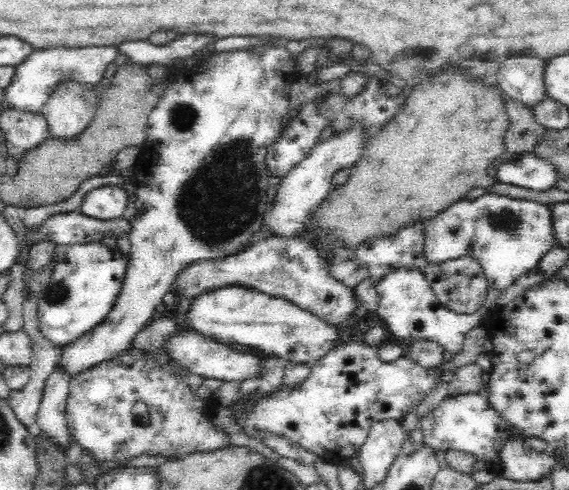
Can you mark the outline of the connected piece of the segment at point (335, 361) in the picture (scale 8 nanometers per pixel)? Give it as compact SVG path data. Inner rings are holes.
M341 342L335 349L324 355L320 361L312 363L309 377L299 387L287 389L281 385L281 391L275 395L269 393L257 403L231 404L230 408L242 427L259 428L281 434L293 443L299 444L309 453L313 453L317 457L326 457L329 462L337 465L338 459L358 457L360 447L363 445L373 421L403 418L415 405L419 405L423 401L425 395L433 393L446 379L441 368L442 365L418 365L406 356L399 357L391 363L385 363L377 355L377 347L374 348L367 343Z

